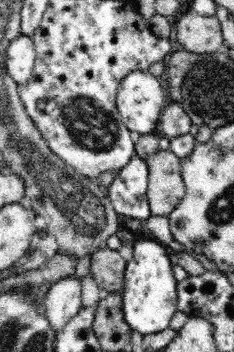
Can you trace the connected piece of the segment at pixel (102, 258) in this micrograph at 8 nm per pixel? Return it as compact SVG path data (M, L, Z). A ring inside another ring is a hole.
M101 248L91 255L90 274L103 293L116 293L125 281L126 260L116 250Z

